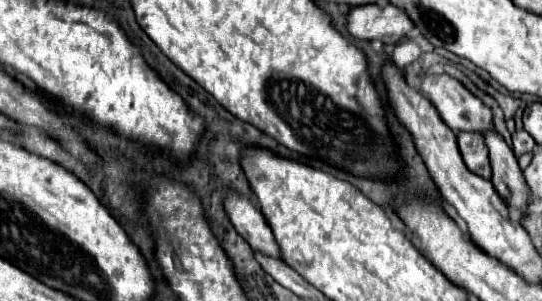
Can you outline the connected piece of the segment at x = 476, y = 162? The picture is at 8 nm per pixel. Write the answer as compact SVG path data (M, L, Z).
M459 132L457 142L459 142L459 150L461 150L461 156L463 156L463 162L467 164L467 168L471 172L479 174L481 178L489 180L491 178L491 162L489 162L489 150L487 150L483 134Z

